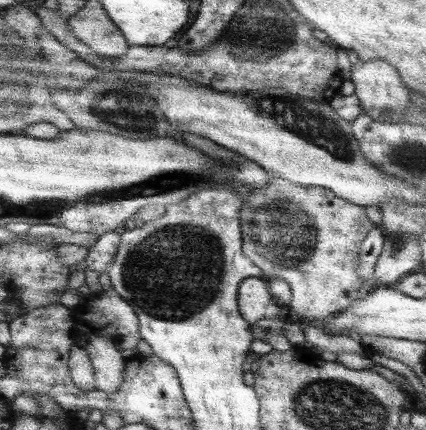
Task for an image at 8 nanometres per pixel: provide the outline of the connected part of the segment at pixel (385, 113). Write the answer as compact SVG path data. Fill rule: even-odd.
M369 61L369 63L355 63L351 65L349 73L345 73L345 77L349 77L349 81L355 85L353 95L359 99L361 109L365 115L369 115L373 121L381 121L381 123L399 123L405 109L409 107L409 89L405 87L405 83L399 79L397 71L385 63L385 61Z

